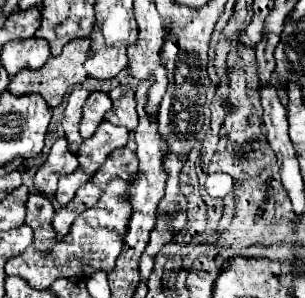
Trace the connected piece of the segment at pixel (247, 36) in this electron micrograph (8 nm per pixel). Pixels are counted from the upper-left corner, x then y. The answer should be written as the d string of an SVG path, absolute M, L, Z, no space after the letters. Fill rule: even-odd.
M254 18L254 20L250 22L250 26L242 32L242 42L244 42L244 44L254 46L254 44L258 44L258 42L260 42L262 32L264 32L264 24L260 24L260 22L258 22L258 18Z

